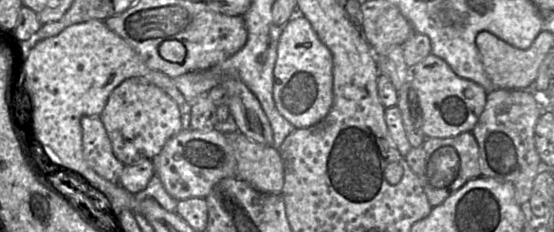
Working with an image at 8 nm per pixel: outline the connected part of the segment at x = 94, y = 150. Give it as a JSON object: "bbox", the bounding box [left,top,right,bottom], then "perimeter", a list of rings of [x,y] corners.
{"bbox":[81,115,125,183],"perimeter":[[[100,115],[83,117],[81,128],[83,156],[87,164],[99,176],[118,183],[125,165],[115,156]]]}

